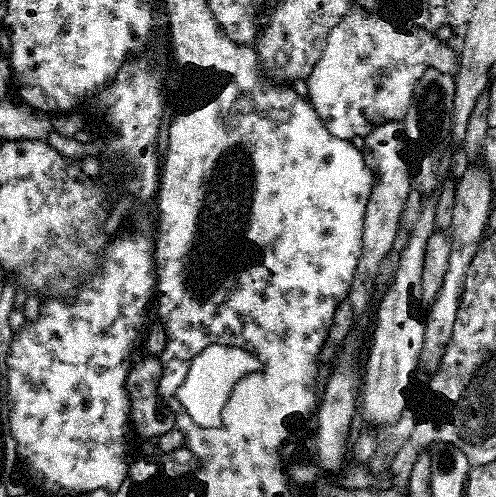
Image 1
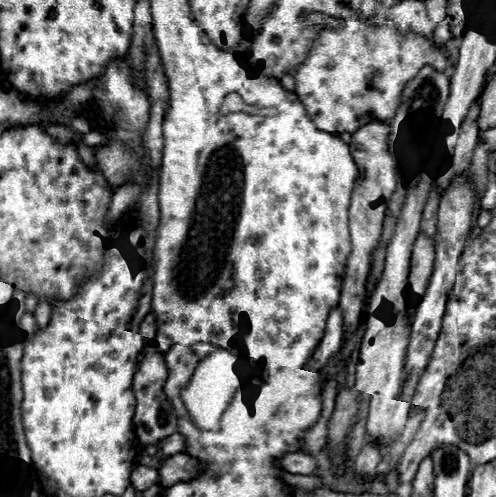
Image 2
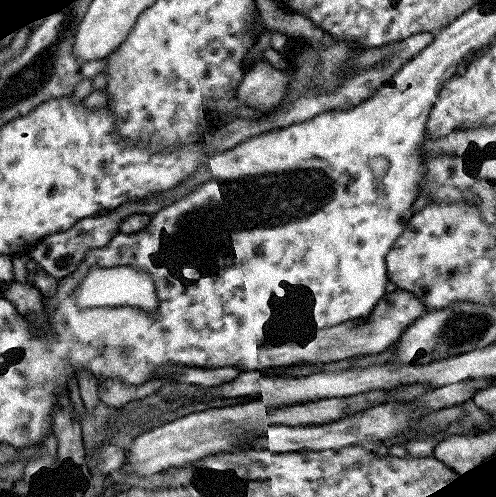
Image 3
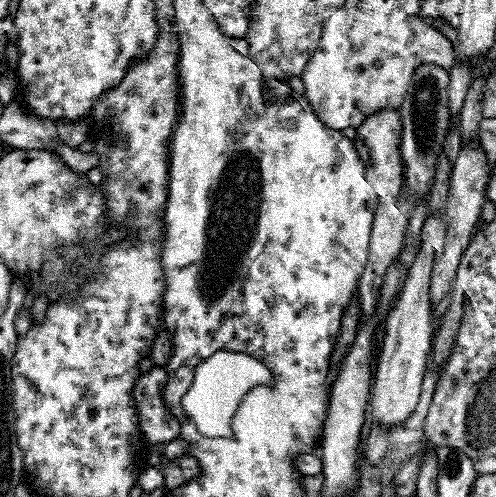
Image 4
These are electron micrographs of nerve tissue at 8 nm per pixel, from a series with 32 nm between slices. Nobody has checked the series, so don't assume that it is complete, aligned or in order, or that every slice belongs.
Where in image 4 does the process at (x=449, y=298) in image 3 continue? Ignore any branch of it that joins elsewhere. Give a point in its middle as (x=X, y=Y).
(x=367, y=51)

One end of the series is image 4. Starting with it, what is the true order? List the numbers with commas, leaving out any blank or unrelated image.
4, 1, 2, 3

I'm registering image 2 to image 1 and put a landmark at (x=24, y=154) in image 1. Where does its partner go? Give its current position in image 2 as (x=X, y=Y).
(x=19, y=143)

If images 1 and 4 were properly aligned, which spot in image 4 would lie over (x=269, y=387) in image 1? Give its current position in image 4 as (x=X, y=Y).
(x=276, y=395)

